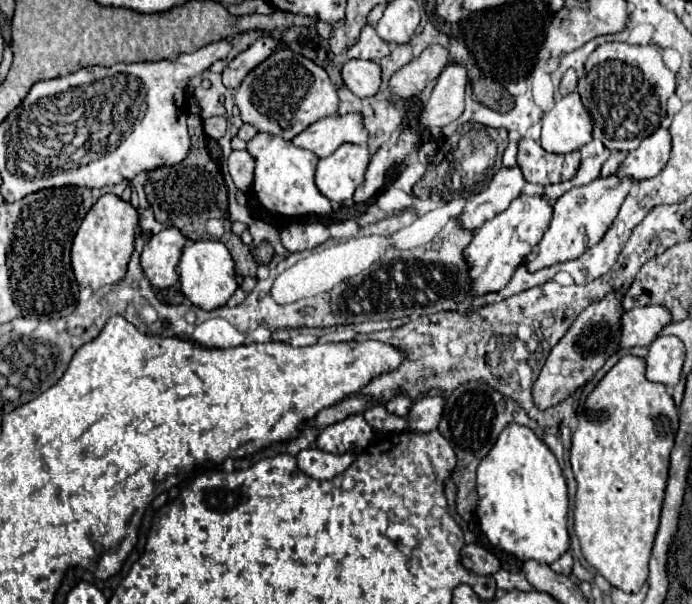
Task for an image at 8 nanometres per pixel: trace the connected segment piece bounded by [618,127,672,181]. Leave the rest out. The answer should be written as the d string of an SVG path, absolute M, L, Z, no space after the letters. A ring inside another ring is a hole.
M658 127L636 151L630 151L624 163L618 169L620 177L632 177L634 181L650 179L660 173L670 157L670 133L664 127Z

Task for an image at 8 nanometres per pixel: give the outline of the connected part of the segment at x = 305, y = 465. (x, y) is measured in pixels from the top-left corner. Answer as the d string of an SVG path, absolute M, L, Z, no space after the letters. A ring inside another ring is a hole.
M304 449L296 455L300 471L310 475L312 479L332 479L346 471L346 467L356 459L354 453L332 455L322 449Z

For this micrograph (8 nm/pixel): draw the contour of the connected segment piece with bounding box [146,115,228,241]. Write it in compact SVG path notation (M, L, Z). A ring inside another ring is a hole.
M188 115L188 131L190 131L190 153L178 165L154 169L146 181L146 197L150 207L156 213L156 221L166 227L178 227L188 239L208 239L204 227L208 217L226 217L228 213L228 191L222 179L220 169L212 163L206 151L206 135L202 127L202 119L196 115Z

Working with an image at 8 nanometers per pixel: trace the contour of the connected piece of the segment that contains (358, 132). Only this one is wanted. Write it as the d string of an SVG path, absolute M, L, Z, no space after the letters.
M360 113L324 117L320 121L312 123L308 129L304 129L300 135L296 135L292 139L292 143L296 147L316 153L318 157L332 155L344 143L366 145L368 131L366 131L362 119L364 117Z

